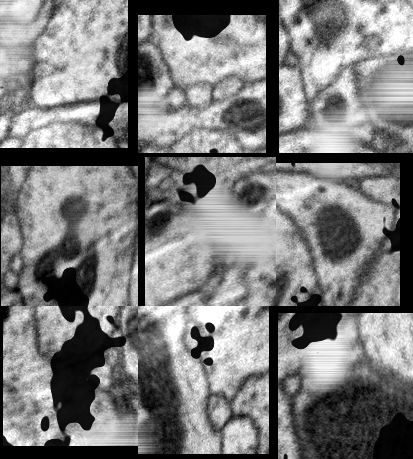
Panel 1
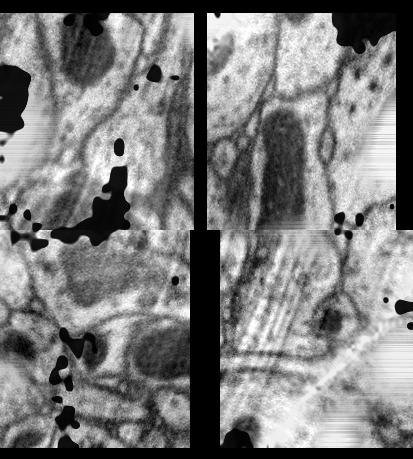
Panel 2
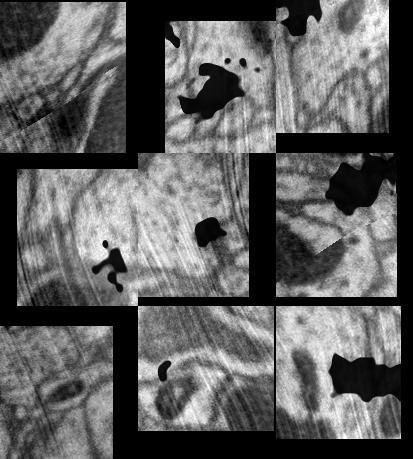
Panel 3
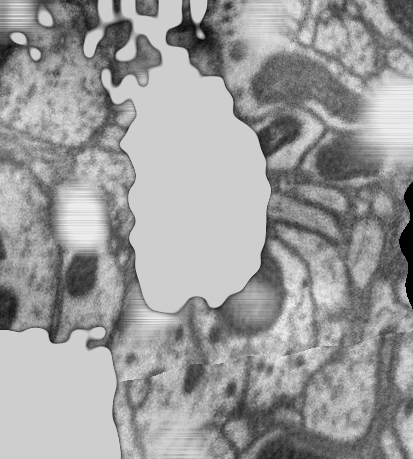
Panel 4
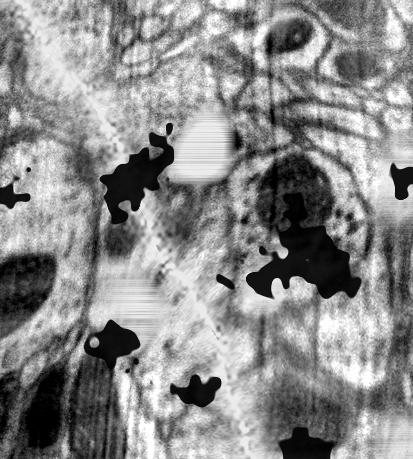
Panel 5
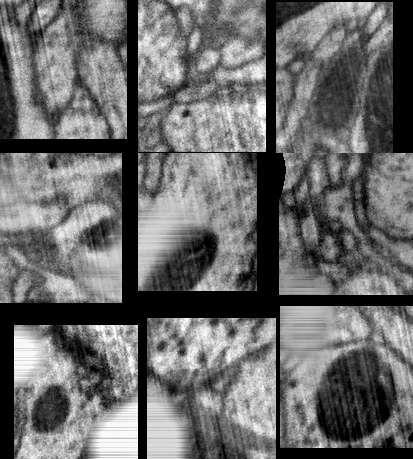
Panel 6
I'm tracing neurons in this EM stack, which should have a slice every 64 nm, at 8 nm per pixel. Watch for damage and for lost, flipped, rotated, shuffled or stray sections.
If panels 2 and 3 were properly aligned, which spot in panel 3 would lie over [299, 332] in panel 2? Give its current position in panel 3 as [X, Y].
[188, 247]

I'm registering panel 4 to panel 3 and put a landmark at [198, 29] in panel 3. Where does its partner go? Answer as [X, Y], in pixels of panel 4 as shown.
[120, 38]

